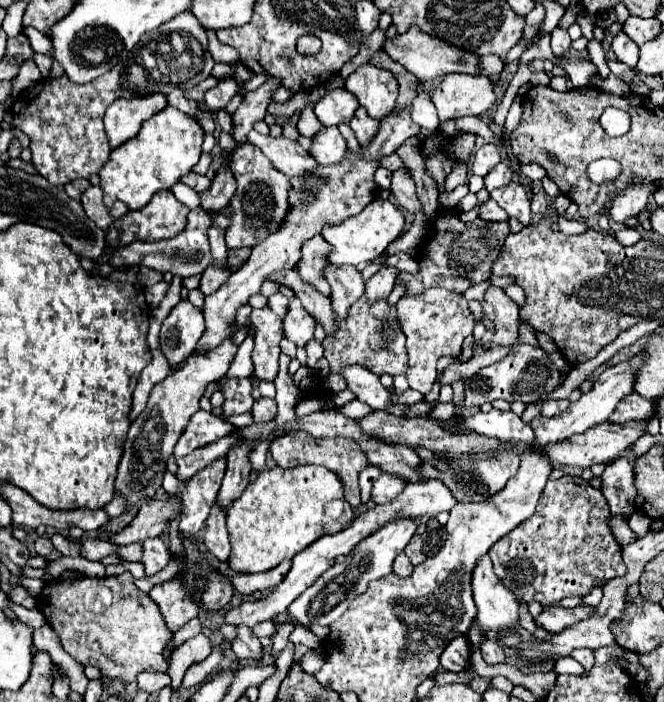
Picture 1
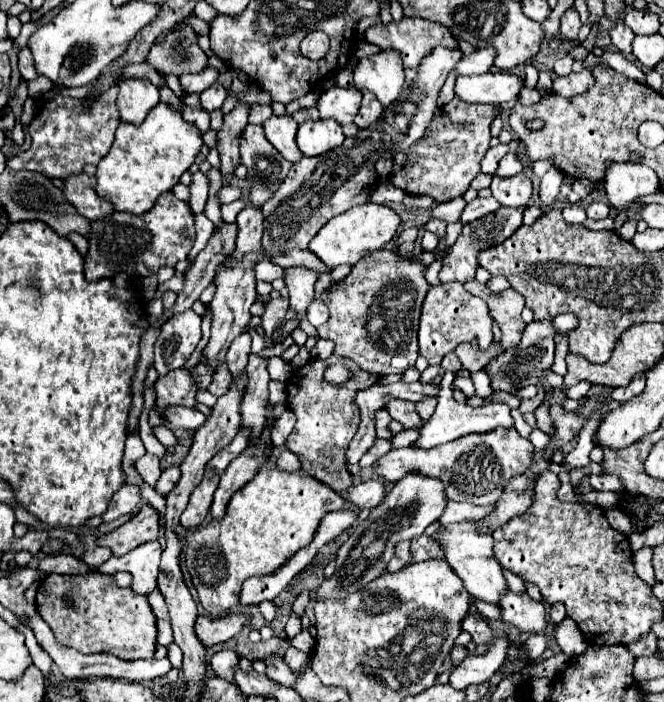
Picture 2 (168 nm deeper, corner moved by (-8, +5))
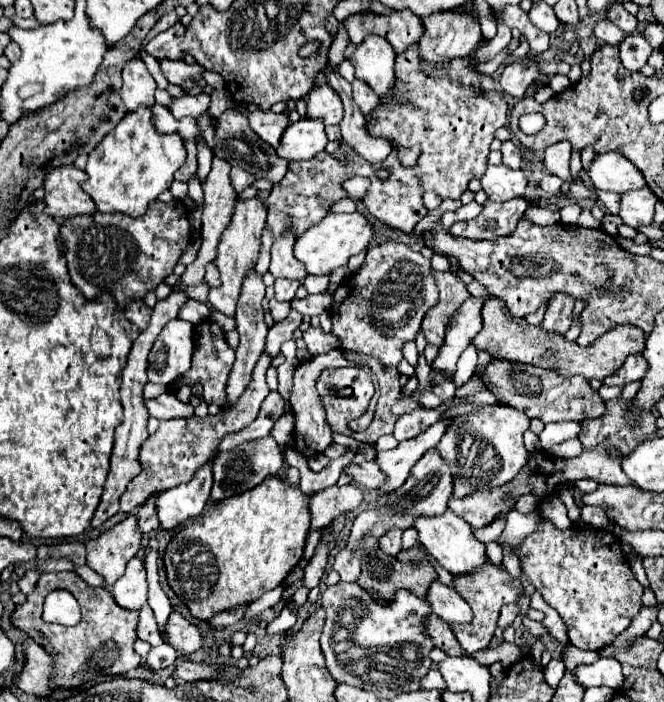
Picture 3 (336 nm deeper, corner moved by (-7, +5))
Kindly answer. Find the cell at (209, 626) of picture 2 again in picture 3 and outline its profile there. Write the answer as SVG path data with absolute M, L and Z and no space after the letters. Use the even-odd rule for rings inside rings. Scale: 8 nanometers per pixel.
M178 613L170 615L166 623L166 635L170 639L170 645L176 651L184 651L184 653L194 653L202 649L206 641L206 633L200 629L200 625L194 621L188 621Z

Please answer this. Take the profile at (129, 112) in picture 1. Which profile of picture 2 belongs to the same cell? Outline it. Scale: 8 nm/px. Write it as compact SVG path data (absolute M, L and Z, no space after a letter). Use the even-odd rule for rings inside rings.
M131 77L119 83L117 109L121 113L121 121L139 125L157 103L159 103L159 89L149 79Z

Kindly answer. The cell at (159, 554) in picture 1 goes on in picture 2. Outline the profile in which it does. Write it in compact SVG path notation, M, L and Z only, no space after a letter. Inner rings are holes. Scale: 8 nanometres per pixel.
M149 541L145 545L139 545L137 549L129 551L127 555L119 557L119 559L109 559L105 561L99 571L113 575L117 571L127 571L131 573L133 581L131 581L131 591L135 595L149 595L157 583L157 575L159 575L159 559L161 559L161 545L159 541Z

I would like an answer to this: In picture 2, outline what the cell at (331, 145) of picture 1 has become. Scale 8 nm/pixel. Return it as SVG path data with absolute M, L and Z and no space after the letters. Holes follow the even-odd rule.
M307 119L297 129L297 147L305 157L323 155L339 147L343 139L345 135L341 131L341 125L335 123L333 119L319 119L319 121Z

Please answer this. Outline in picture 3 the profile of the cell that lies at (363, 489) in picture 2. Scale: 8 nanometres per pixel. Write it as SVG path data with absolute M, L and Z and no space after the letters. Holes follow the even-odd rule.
M334 485L318 491L310 501L312 529L328 527L338 515L356 511L364 503L364 491L358 485Z

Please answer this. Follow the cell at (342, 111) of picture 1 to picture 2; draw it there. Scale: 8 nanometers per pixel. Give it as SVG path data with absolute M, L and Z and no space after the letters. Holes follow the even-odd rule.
M331 87L327 89L317 103L317 111L321 119L335 119L337 123L353 123L361 103L361 93L357 89Z

